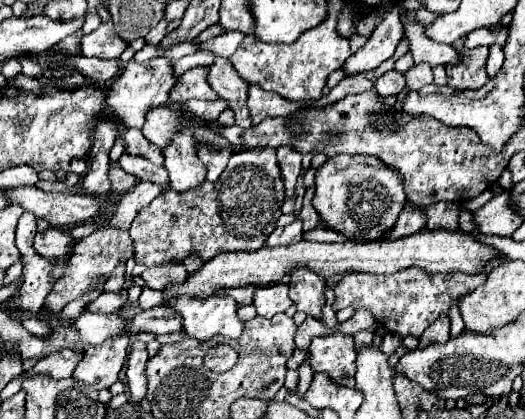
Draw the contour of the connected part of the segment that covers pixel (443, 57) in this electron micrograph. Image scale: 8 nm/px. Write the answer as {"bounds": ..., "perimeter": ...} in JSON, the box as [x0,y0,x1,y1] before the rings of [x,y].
{"bounds":[403,18,463,66],"perimeter":[[[403,18],[403,26],[405,26],[405,34],[409,38],[415,62],[429,62],[431,66],[461,62],[463,56],[453,46],[439,44],[439,42],[427,38],[423,26],[417,24],[413,18]]]}

